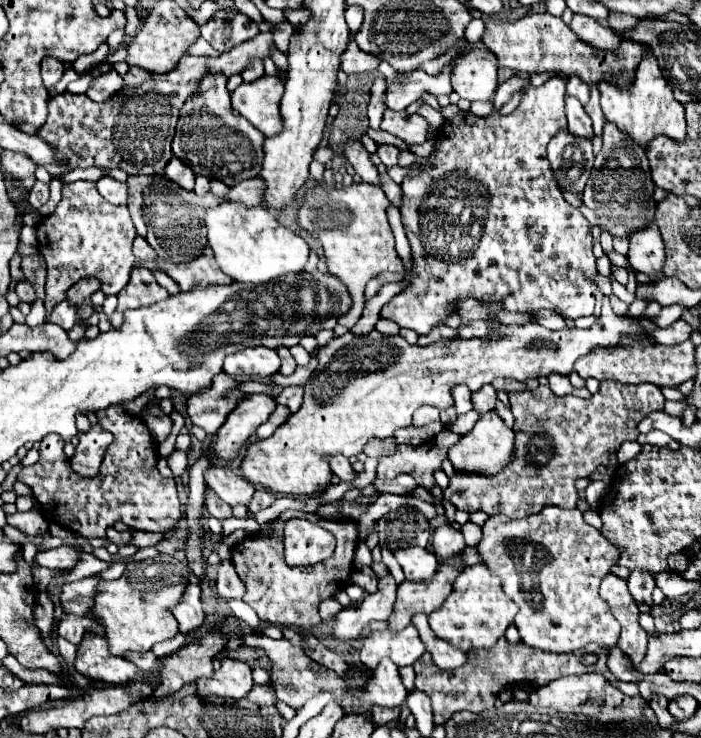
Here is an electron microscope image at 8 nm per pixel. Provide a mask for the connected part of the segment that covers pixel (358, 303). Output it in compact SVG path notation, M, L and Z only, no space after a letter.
M352 183L346 189L334 189L326 185L312 185L304 189L304 203L298 213L298 225L322 243L328 271L344 281L355 301L347 316L328 316L328 323L319 324L317 329L307 335L314 335L322 329L333 330L338 323L351 329L364 308L366 283L382 271L404 271L402 261L394 249L392 229L386 219L388 205L390 201L386 199L384 191L380 191L378 185L374 187L368 183Z

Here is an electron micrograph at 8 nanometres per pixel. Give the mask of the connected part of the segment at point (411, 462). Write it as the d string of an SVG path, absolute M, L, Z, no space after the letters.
M440 431L432 441L412 447L412 445L398 445L396 453L390 457L382 457L376 469L380 479L394 479L402 473L412 475L420 487L432 489L434 485L434 471L440 469L442 461L448 457L448 449L460 439L460 435L452 431Z

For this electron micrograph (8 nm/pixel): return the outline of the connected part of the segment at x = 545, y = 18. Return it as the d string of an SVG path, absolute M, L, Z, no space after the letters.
M532 13L514 21L484 17L484 25L486 31L482 35L482 43L496 55L500 67L508 67L518 73L562 71L568 77L578 75L586 85L608 81L618 87L628 87L636 65L640 63L640 51L644 49L644 45L624 39L616 51L600 51L580 41L560 17L552 17L550 13Z

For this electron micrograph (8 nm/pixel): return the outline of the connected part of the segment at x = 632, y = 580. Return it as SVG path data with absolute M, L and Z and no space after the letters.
M634 569L628 577L628 589L632 593L632 597L638 603L646 603L650 606L654 605L652 600L652 592L656 587L654 578L650 573L644 570Z

